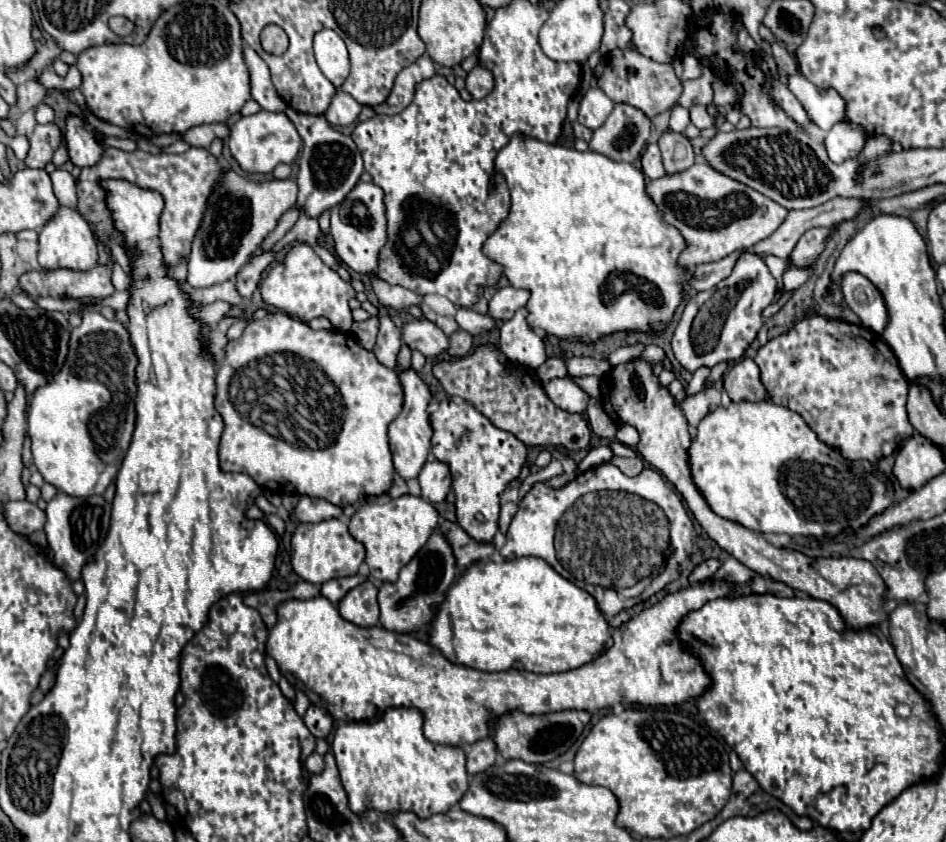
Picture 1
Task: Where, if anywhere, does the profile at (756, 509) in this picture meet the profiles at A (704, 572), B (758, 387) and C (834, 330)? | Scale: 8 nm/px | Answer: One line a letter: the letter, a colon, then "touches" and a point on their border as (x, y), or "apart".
A: apart
B: touches (750, 401)
C: touches (818, 436)

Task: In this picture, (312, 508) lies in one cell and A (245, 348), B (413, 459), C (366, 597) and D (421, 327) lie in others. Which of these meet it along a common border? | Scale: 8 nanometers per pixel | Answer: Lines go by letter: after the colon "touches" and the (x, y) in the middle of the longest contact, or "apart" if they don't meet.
A: touches (322, 498)
B: apart
C: apart
D: apart

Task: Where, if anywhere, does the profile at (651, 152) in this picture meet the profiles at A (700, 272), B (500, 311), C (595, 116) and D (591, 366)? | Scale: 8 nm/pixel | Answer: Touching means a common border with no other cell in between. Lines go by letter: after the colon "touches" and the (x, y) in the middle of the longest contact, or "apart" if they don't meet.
A: apart
B: apart
C: apart
D: apart

